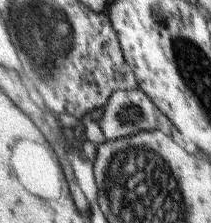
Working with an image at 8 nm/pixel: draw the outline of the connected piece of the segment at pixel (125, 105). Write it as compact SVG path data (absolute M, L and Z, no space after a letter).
M143 89L117 90L100 121L109 140L120 140L141 132L163 130L177 135L180 129Z

